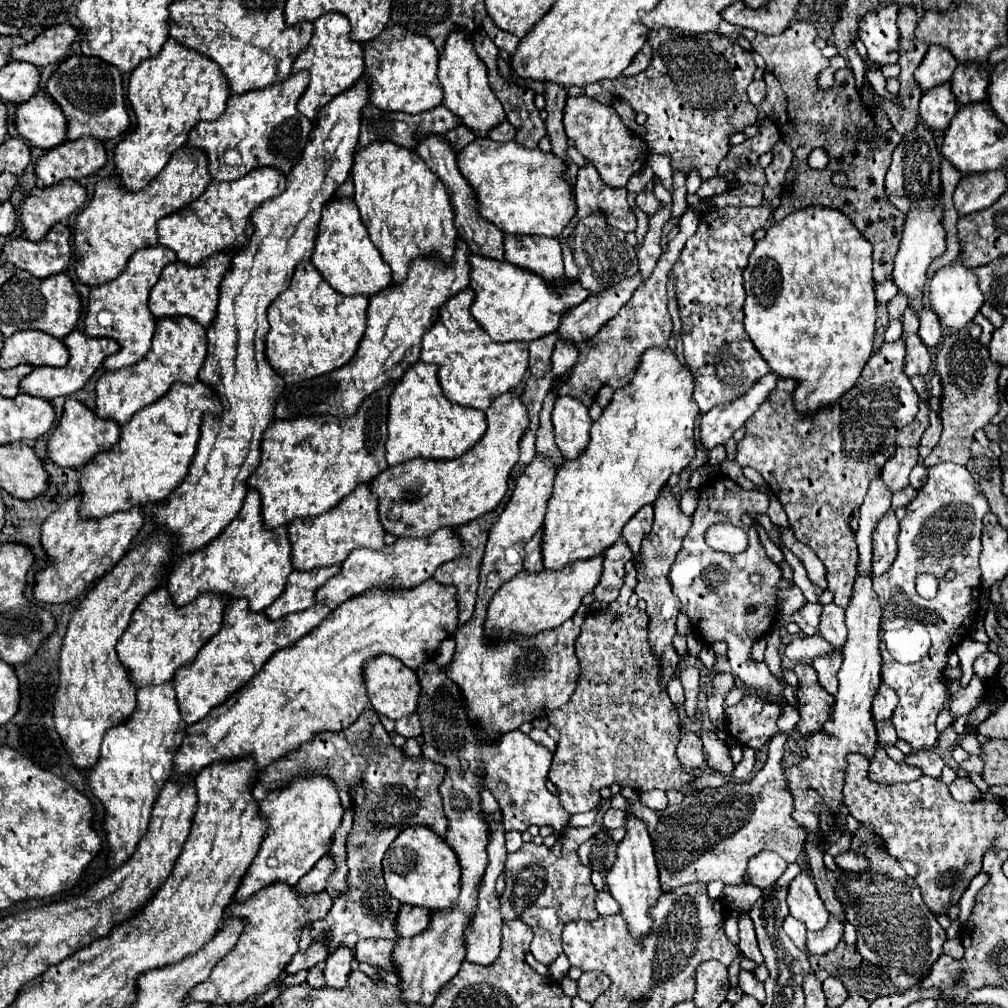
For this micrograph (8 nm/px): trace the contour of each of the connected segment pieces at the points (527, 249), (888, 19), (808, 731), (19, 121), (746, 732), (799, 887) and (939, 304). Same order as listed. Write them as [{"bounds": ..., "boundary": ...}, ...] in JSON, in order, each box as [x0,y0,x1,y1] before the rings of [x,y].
[{"bounds":[504,237,564,289],"boundary":[[[512,237],[504,239],[506,261],[518,265],[524,271],[532,271],[554,289],[562,289],[564,283],[564,265],[562,249],[558,239],[552,237]]]},{"bounds":[858,5,900,65],"boundary":[[[884,5],[876,11],[866,13],[858,25],[858,39],[866,45],[868,61],[888,65],[898,63],[900,31],[896,27],[898,5]]]},{"bounds":[794,665,834,735],"boundary":[[[796,665],[794,673],[800,681],[798,687],[798,699],[800,699],[800,721],[798,731],[802,735],[812,735],[814,731],[820,731],[824,727],[824,721],[828,721],[830,705],[834,703],[834,697],[818,683],[816,671],[812,665]]]},{"bounds":[14,91,66,151],"boundary":[[[40,91],[30,97],[30,101],[18,105],[14,125],[20,137],[44,151],[66,141],[64,113],[46,91]]]},{"bounds":[726,695,782,751],"boundary":[[[746,695],[738,705],[734,707],[726,707],[726,731],[744,747],[750,747],[754,751],[762,749],[776,733],[778,733],[778,717],[782,713],[780,703],[772,701],[772,699],[764,699],[758,695]]]},{"bounds":[788,873,830,931],"boundary":[[[800,873],[792,879],[788,889],[788,907],[790,915],[800,919],[808,927],[808,931],[824,929],[830,917],[808,873]]]},{"bounds":[928,255,984,331],"boundary":[[[960,255],[950,265],[936,271],[930,287],[932,287],[932,291],[930,291],[930,303],[928,305],[932,311],[936,311],[936,315],[940,317],[940,323],[944,327],[952,327],[952,331],[956,331],[958,327],[966,327],[984,303],[984,295],[978,289],[978,277],[972,273],[970,267],[966,267],[962,263]]]}]

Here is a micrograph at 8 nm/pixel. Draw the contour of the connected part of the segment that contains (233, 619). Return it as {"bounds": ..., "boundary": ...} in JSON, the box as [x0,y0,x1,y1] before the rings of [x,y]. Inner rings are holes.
{"bounds":[172,599,330,725],"boundary":[[[230,599],[224,607],[222,629],[206,641],[206,645],[198,651],[194,663],[178,669],[176,677],[172,679],[180,715],[186,725],[198,723],[214,707],[224,703],[232,693],[244,687],[276,651],[294,645],[316,625],[320,625],[328,613],[330,609],[326,605],[312,605],[306,611],[290,613],[280,621],[270,621],[264,613],[250,611],[246,599]]]}

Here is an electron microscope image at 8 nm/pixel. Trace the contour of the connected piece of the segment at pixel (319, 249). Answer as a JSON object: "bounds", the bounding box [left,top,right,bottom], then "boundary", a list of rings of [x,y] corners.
{"bounds":[310,197,392,297],"boundary":[[[334,197],[322,209],[316,247],[310,261],[318,269],[318,273],[330,283],[330,287],[342,295],[372,297],[392,283],[390,267],[384,263],[380,251],[370,241],[368,231],[360,221],[354,199],[348,197]]]}

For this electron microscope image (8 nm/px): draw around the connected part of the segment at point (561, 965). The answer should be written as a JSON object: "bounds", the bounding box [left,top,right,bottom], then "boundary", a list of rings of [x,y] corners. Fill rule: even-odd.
{"bounds":[550,953,570,981],"boundary":[[[560,953],[560,957],[550,965],[550,975],[552,975],[556,981],[560,981],[560,979],[564,979],[564,977],[566,977],[568,969],[570,969],[568,957],[566,957],[564,953]]]}

